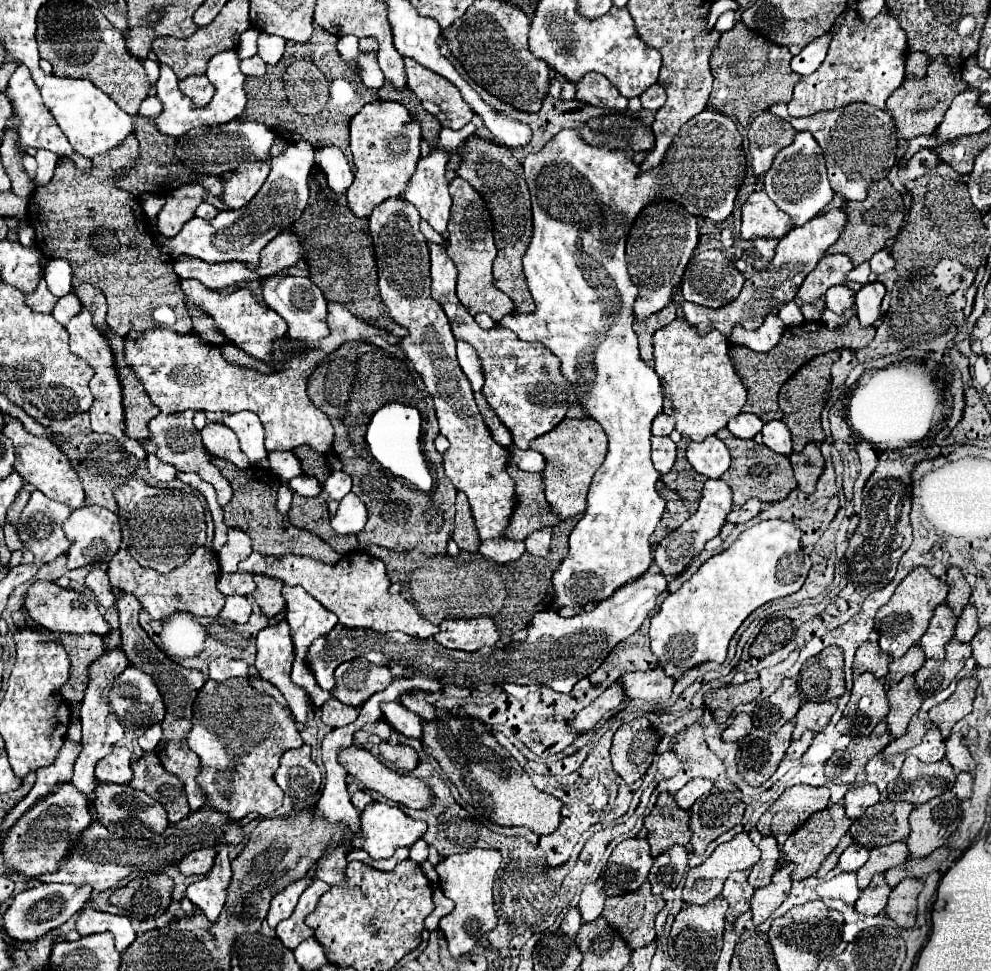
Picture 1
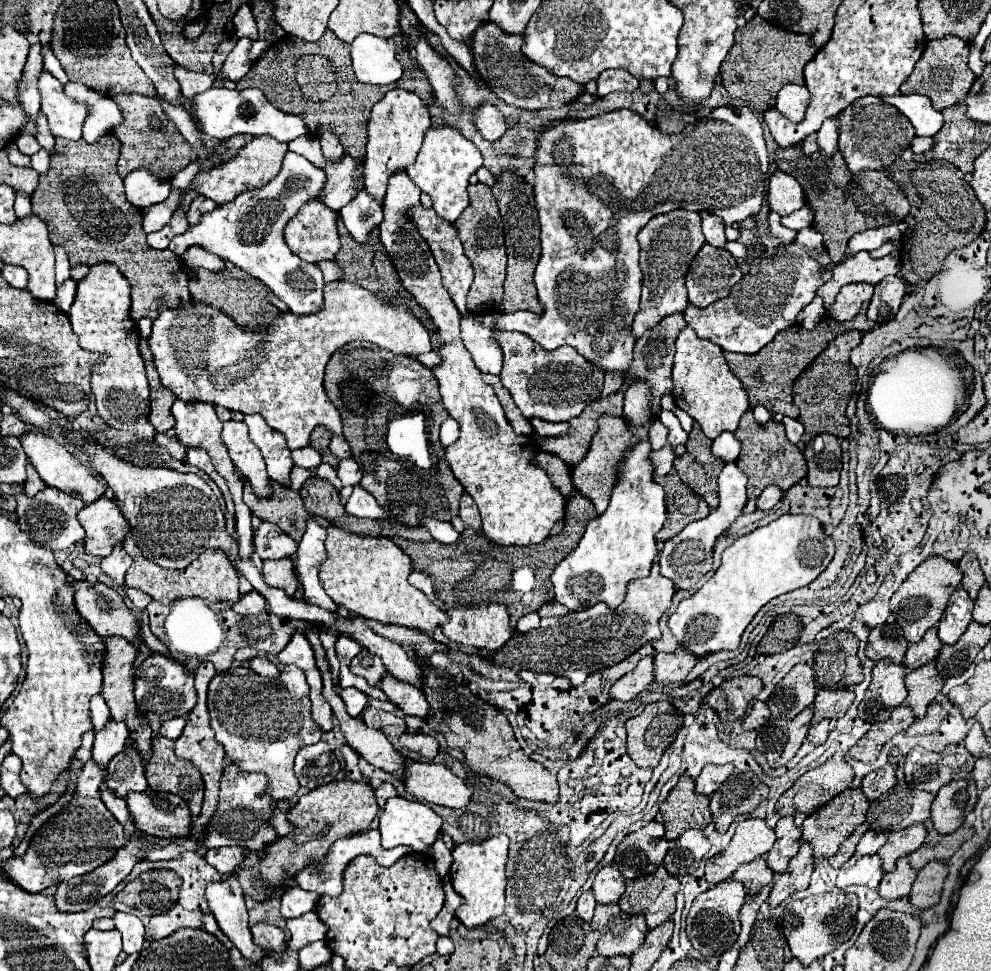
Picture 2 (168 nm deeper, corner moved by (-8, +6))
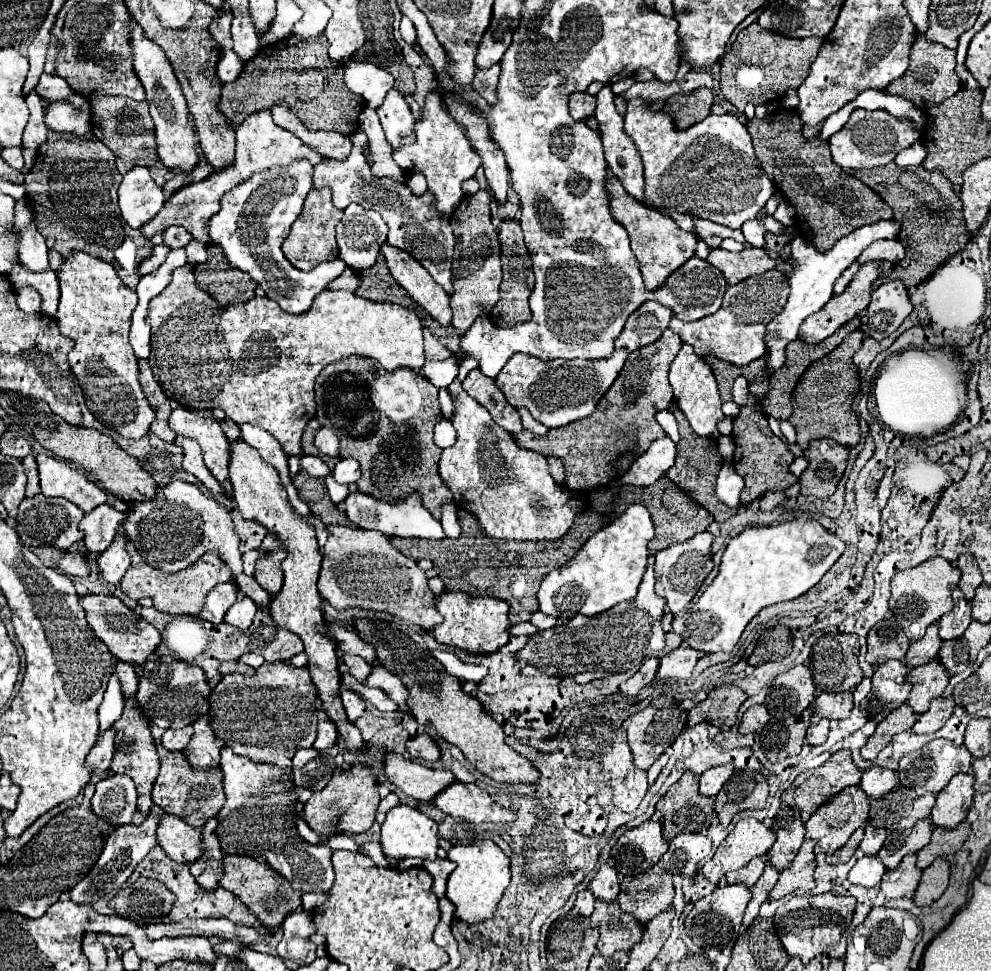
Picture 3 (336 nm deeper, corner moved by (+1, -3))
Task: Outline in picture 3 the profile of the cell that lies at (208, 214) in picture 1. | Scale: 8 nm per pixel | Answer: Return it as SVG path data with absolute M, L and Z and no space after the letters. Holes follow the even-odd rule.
M168 227L164 231L164 245L168 245L170 249L186 247L188 241L192 241L192 235L186 233L186 229L182 229L182 227Z

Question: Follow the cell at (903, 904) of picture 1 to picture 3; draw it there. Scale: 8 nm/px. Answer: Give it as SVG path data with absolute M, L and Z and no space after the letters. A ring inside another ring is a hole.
M940 857L928 869L924 869L920 885L918 885L916 895L914 895L916 905L918 907L932 905L946 891L948 879L950 879L950 861Z

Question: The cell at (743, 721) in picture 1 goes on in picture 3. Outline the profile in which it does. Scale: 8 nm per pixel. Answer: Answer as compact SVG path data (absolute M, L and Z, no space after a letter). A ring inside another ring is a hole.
M754 705L750 707L744 715L742 715L742 721L738 725L738 731L742 735L746 733L754 733L754 731L760 731L766 723L768 723L768 709L764 705Z

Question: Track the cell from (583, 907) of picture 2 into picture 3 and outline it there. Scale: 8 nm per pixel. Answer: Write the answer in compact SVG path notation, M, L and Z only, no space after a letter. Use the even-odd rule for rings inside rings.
M584 889L576 895L576 909L582 917L590 917L592 911L594 911L594 901L596 897L592 897L592 891L590 889Z

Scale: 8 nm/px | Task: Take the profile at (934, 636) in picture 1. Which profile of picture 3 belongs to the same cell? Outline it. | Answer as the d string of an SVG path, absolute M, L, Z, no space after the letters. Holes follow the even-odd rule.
M954 589L952 597L956 599L956 605L950 613L942 615L940 619L940 637L946 641L946 639L956 639L960 637L966 627L970 625L972 621L972 615L970 615L970 601L964 597L964 593L960 589ZM960 599L964 599L964 603L960 603Z

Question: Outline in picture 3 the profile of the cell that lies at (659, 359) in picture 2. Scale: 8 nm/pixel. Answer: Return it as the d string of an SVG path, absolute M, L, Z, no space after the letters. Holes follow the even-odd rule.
M670 329L664 331L664 335L638 351L632 353L632 357L626 359L626 365L622 367L618 379L608 389L608 393L600 399L596 405L596 411L582 419L572 421L572 425L550 429L544 437L532 435L530 431L522 429L520 433L514 433L514 441L524 447L538 453L544 453L546 457L554 455L558 457L566 467L566 487L588 491L594 487L608 485L612 479L620 475L620 469L616 465L620 455L630 453L632 461L636 461L642 453L648 451L652 441L664 437L664 429L658 425L654 415L662 409L666 409L672 401L672 387L668 383L668 369L680 351L680 337L672 333Z

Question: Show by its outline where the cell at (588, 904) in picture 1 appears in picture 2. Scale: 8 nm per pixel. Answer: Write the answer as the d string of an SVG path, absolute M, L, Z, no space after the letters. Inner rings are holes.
M603 866L593 880L593 894L599 904L613 904L625 892L625 880L613 866Z

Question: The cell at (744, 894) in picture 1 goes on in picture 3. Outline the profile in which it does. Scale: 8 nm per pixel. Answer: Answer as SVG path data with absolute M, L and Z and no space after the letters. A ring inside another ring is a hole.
M756 857L748 865L744 865L742 869L730 871L726 875L726 879L728 879L728 883L744 883L746 887L752 887L760 879L762 871L764 871L764 859L762 857Z

